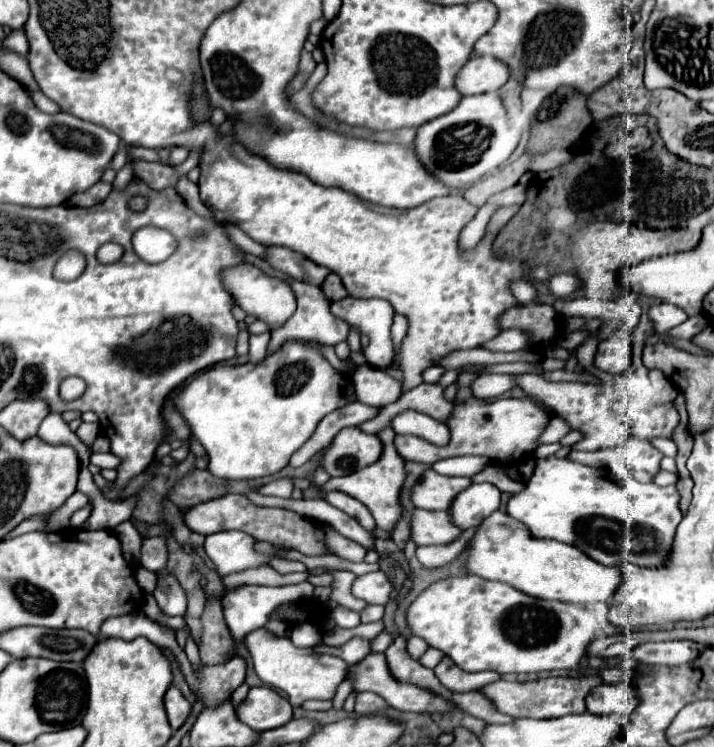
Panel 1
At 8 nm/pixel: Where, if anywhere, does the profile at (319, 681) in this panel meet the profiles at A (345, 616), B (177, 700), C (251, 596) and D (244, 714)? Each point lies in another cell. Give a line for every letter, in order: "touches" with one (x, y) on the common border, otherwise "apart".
A: apart
B: apart
C: touches (250, 631)
D: touches (270, 687)

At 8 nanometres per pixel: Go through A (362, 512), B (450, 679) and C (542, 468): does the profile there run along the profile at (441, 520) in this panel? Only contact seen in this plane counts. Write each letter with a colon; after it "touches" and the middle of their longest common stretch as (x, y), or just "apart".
A: apart
B: apart
C: apart

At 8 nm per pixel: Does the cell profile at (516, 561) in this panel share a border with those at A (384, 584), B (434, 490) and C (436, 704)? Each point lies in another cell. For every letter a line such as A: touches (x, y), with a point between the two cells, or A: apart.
A: apart
B: apart
C: apart

